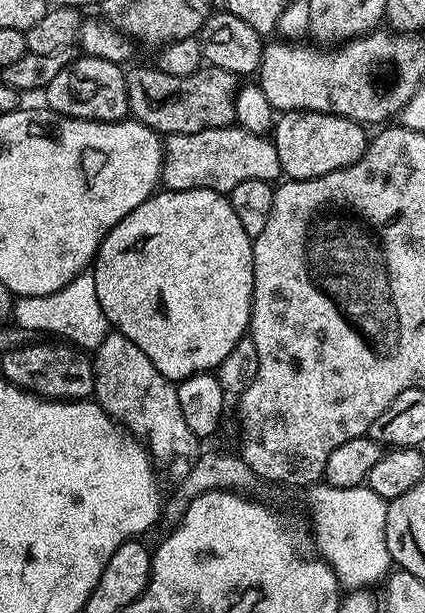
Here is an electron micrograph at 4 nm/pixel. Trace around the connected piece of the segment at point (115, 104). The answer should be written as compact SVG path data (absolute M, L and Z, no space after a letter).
M79 55L69 62L63 70L54 76L45 90L46 108L62 117L76 117L86 121L121 121L129 113L129 95L127 94L127 73L122 64Z

